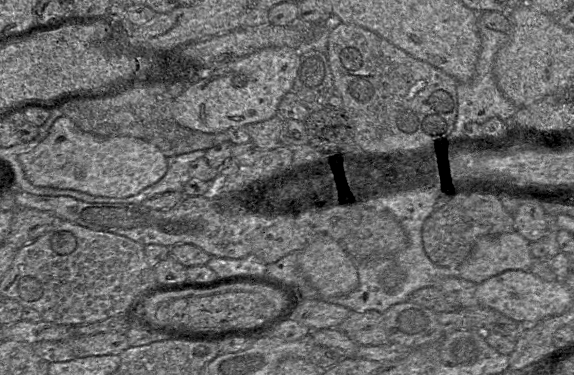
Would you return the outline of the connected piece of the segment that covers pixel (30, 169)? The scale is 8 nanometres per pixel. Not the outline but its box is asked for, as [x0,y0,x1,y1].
[19,116,167,197]

